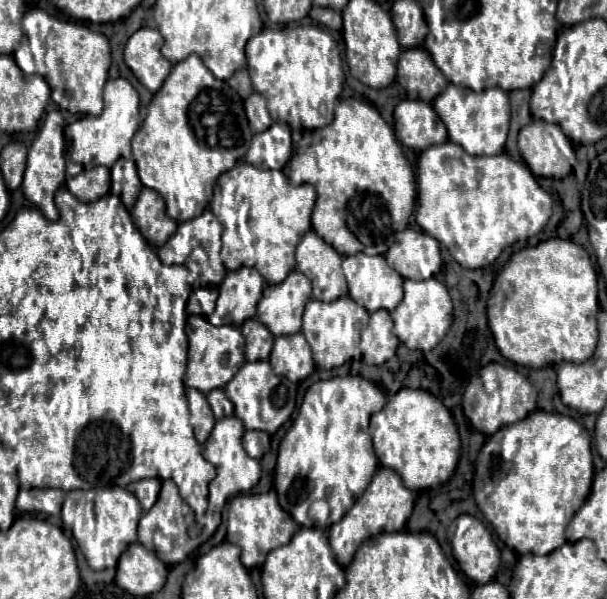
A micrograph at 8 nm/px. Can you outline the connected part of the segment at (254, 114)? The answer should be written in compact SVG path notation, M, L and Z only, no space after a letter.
M259 93L249 95L245 99L245 113L247 113L247 119L249 119L249 129L253 133L259 133L259 131L269 129L271 117L269 117L267 101L265 101L263 95L259 95Z

